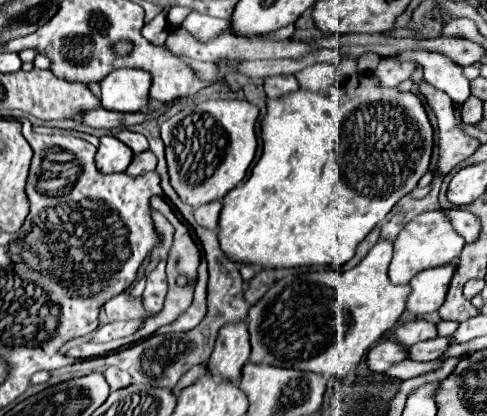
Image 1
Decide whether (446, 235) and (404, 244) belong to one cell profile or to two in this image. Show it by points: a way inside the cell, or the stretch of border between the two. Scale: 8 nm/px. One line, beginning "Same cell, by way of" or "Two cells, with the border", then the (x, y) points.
Same cell, by way of (426, 247)

